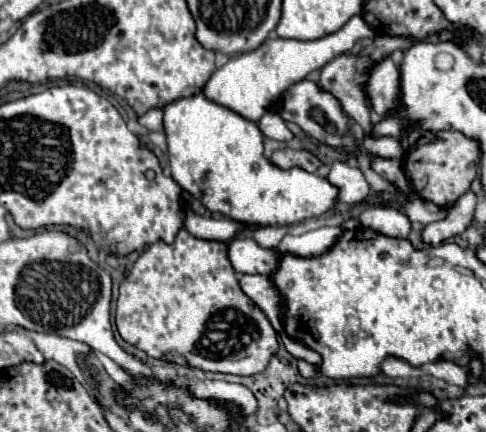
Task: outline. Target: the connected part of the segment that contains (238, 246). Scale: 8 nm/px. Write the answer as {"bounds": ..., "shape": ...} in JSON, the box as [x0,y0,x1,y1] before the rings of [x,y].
{"bounds":[228,239,278,275],"shape":[[[234,239],[228,243],[228,259],[236,273],[272,275],[278,267],[278,251],[262,249],[254,239]]]}

